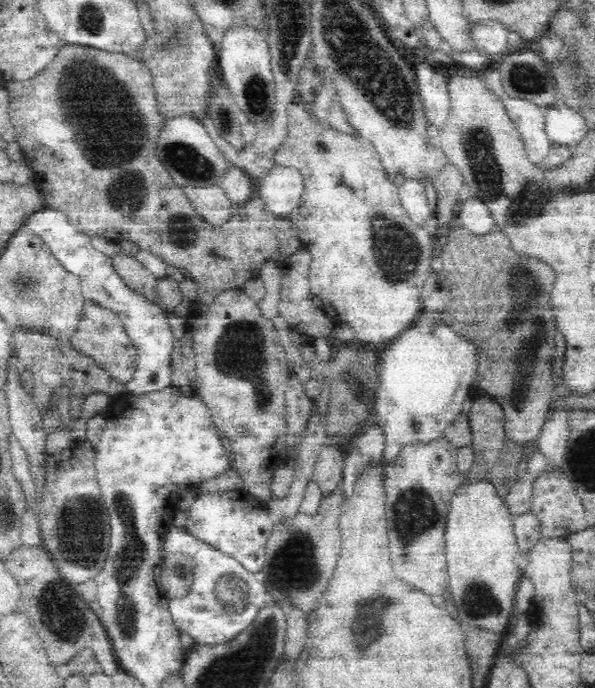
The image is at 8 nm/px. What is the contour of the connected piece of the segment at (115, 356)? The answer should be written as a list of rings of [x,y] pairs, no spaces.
[[[86,301],[81,322],[78,324],[78,330],[74,334],[71,344],[80,352],[93,357],[107,374],[110,374],[111,378],[119,382],[125,384],[134,375],[138,354],[134,342],[124,329],[124,322],[114,310]]]

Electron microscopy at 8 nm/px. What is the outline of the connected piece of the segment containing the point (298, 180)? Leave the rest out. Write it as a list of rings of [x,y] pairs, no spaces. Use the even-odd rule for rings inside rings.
[[[276,165],[259,179],[261,187],[258,196],[265,202],[268,210],[276,215],[288,216],[297,208],[302,196],[303,176],[292,167]]]

